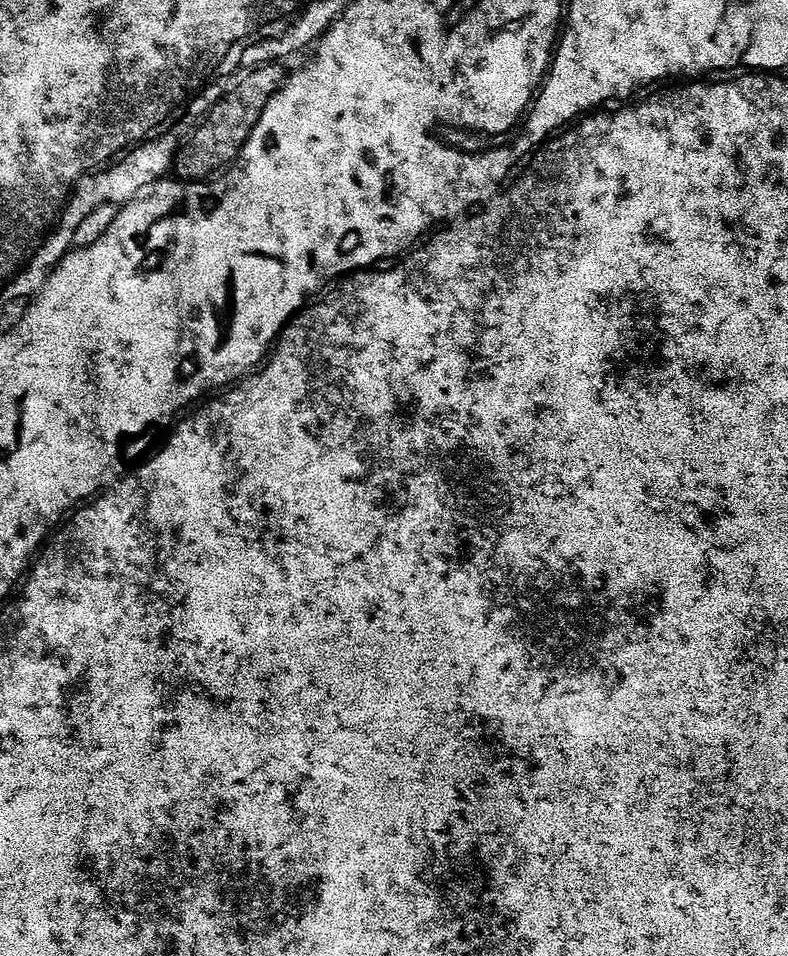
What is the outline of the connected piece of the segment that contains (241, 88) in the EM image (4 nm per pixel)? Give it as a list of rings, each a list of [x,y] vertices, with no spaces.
[[[271,62],[262,68],[254,69],[248,73],[247,78],[238,82],[234,90],[230,90],[230,94],[223,96],[211,108],[195,132],[180,147],[180,153],[176,156],[174,165],[175,179],[181,182],[204,182],[235,164],[254,126],[258,126],[270,98],[274,98],[274,94],[278,94],[283,88],[286,79],[284,66],[280,62]]]

